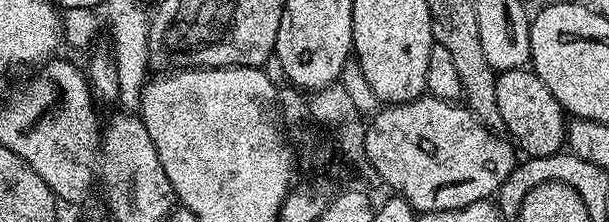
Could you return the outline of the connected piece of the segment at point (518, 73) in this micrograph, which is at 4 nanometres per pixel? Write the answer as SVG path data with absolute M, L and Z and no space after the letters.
M523 68L521 70L501 71L496 77L496 104L500 108L502 126L504 130L507 130L505 133L513 139L521 153L523 150L523 155L531 158L552 156L559 153L566 146L567 115L556 100L556 96L552 96L552 92L548 92L548 84L544 84L544 80L540 80L540 76L534 73L533 69Z

